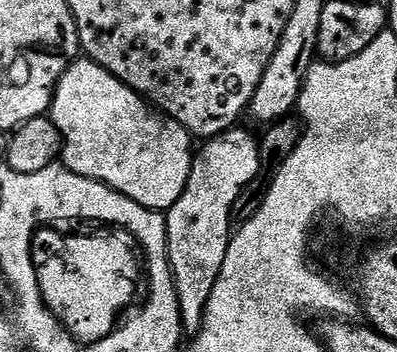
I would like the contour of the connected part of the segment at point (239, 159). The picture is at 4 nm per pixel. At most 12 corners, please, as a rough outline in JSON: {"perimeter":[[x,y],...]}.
{"perimeter":[[208,139],[165,214],[184,333],[199,333],[233,233],[259,178],[258,139]]}

